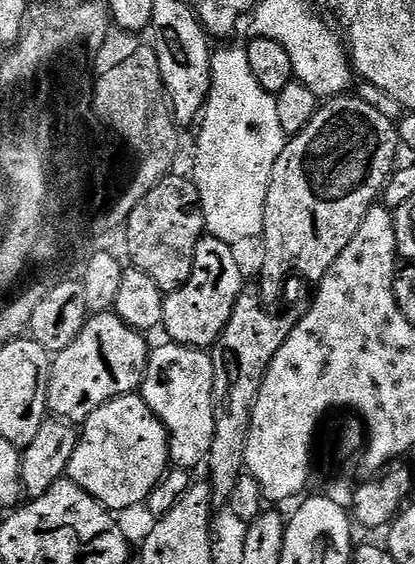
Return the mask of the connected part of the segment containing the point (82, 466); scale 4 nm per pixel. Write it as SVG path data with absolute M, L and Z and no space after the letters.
M123 397L120 405L123 409L107 423L106 433L79 440L68 470L69 480L111 511L145 506L172 465L170 434L145 400Z

